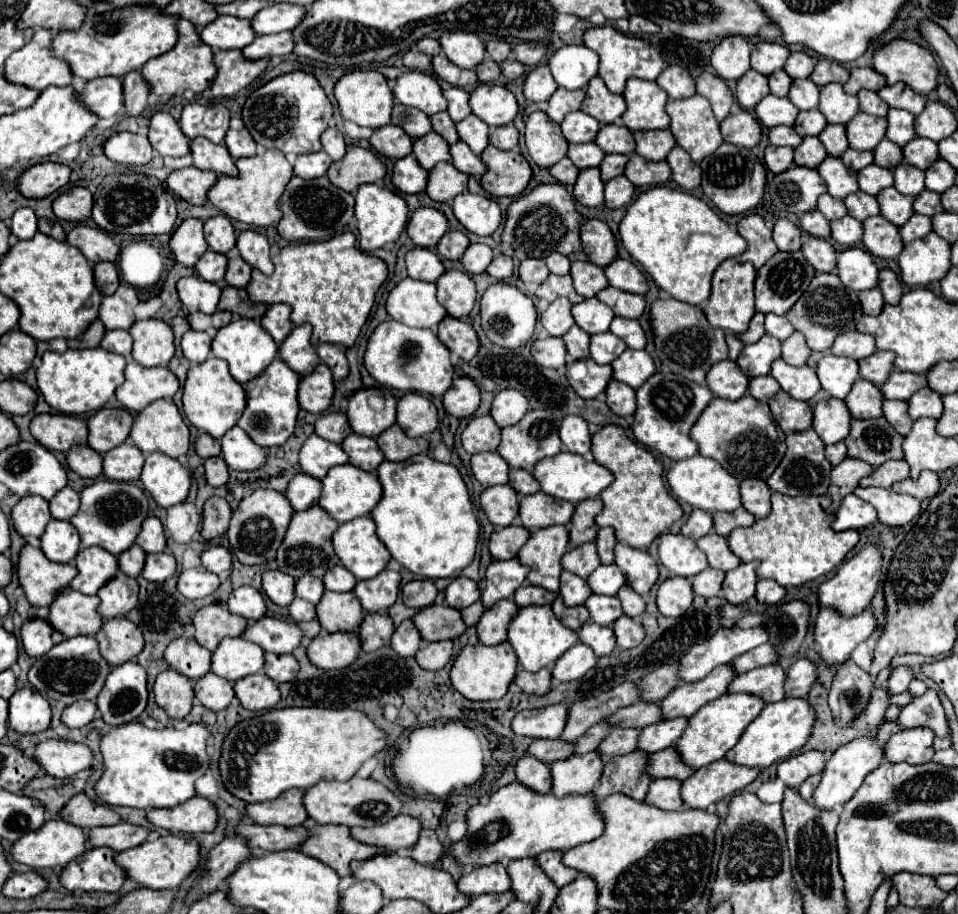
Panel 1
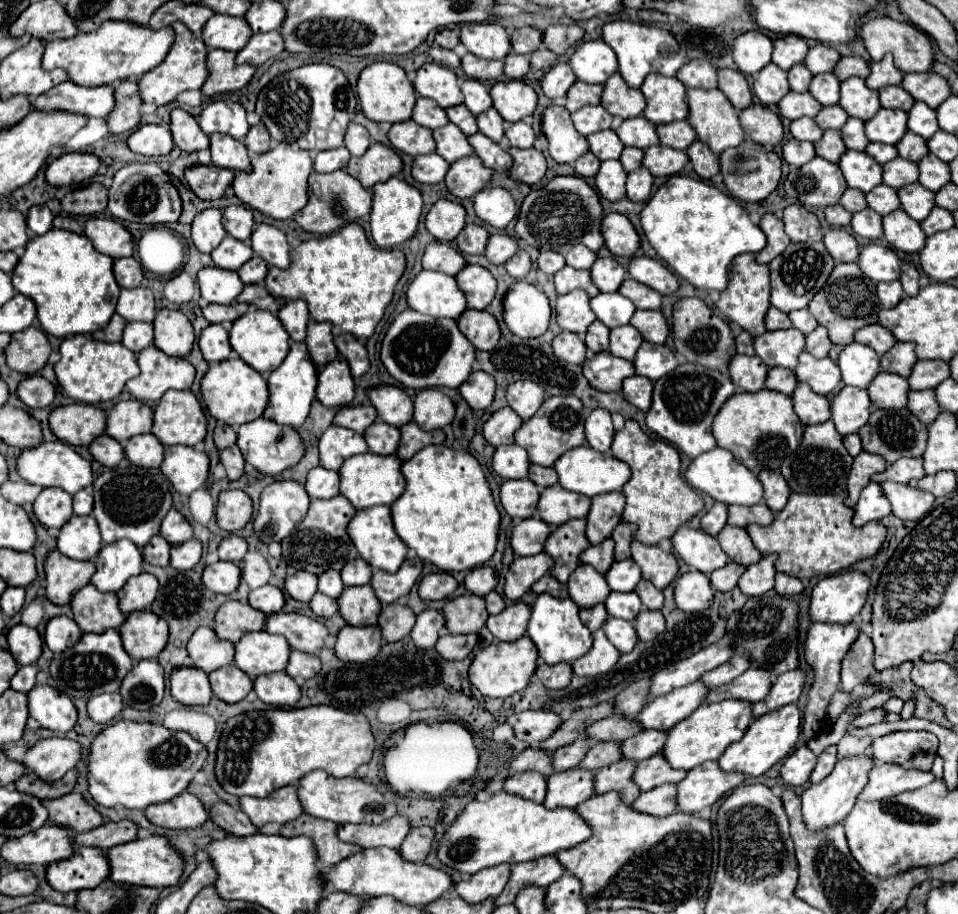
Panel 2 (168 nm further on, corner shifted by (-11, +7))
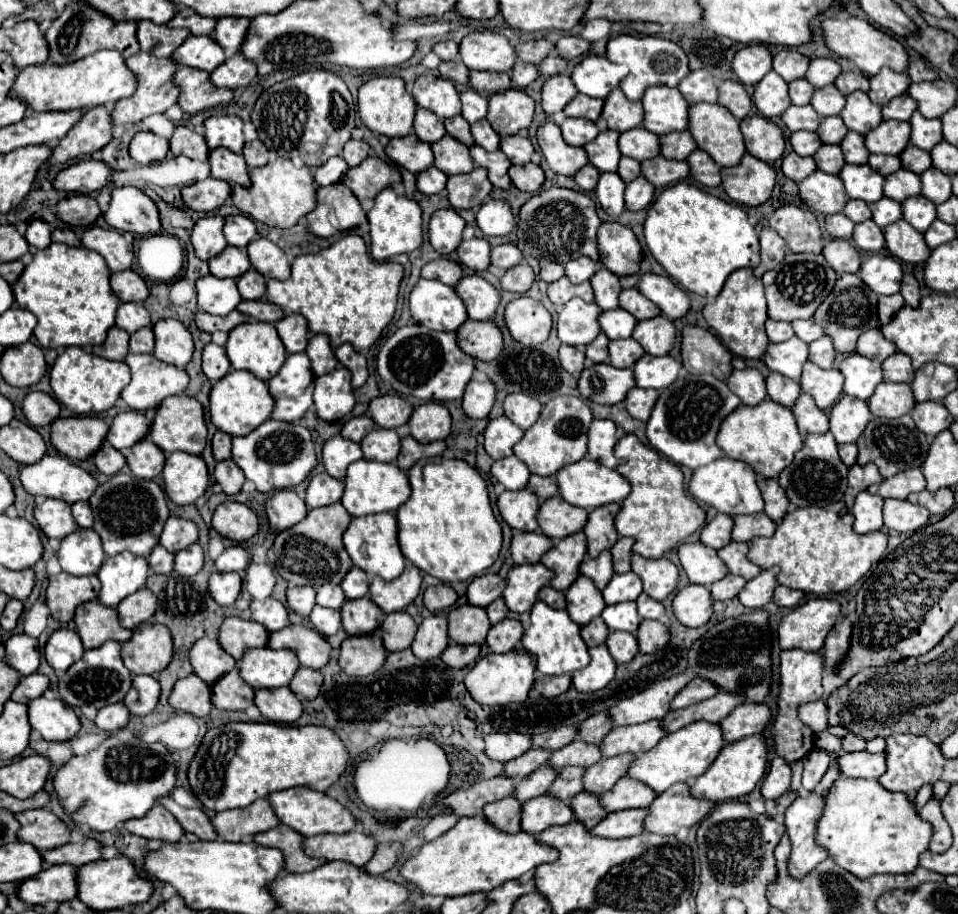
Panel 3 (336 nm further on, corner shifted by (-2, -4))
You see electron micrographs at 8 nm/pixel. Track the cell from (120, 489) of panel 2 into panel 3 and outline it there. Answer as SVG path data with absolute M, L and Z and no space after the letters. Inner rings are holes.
M117 473L101 483L89 499L93 511L93 529L103 541L105 555L117 555L121 551L131 551L133 555L145 557L159 543L163 523L169 517L167 501L163 489L151 479L139 479L133 475Z

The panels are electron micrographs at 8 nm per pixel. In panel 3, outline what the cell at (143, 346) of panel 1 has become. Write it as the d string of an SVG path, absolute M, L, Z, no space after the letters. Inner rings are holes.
M163 319L153 325L155 351L153 355L169 365L185 367L193 355L193 337L177 319Z

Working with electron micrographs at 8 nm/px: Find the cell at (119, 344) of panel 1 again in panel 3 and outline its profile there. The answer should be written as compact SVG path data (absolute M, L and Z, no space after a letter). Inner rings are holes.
M151 325L135 331L129 341L129 353L153 353L153 329Z

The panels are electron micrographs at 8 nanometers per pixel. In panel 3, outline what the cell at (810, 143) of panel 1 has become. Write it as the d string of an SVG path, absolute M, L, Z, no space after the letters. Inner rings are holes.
M823 145L813 155L813 159L817 163L817 169L821 169L825 173L835 173L835 175L845 165L845 159L843 159L843 153L841 153L841 147L839 145Z

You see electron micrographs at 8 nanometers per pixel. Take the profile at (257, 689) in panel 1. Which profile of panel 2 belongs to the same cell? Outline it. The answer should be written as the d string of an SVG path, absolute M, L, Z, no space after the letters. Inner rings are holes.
M286 672L258 676L254 680L254 690L264 704L274 708L294 708L302 696L300 686Z

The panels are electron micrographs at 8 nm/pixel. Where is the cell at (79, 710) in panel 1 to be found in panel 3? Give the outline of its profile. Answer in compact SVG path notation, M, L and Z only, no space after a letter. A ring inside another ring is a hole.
M115 703L111 707L99 709L97 717L93 719L93 723L107 733L119 731L121 727L125 727L127 721L129 721L129 711L127 711L127 707L123 707L123 703Z

